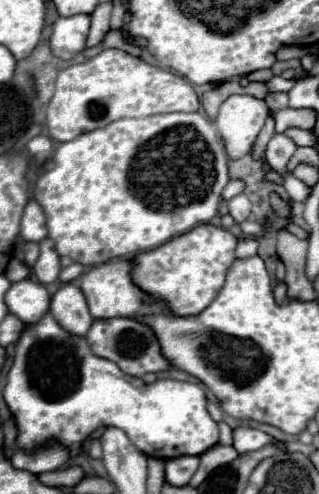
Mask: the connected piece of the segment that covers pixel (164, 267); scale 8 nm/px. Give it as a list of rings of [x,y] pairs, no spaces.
[[[198,225],[192,231],[174,237],[152,251],[138,253],[132,259],[132,279],[142,291],[150,293],[152,297],[164,299],[172,313],[196,315],[206,309],[222,289],[226,271],[236,259],[234,249],[236,237],[228,229],[216,225]]]

